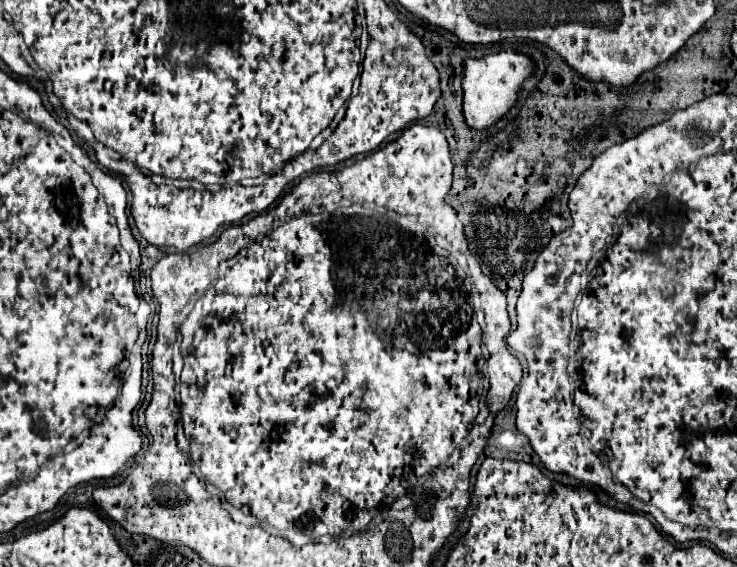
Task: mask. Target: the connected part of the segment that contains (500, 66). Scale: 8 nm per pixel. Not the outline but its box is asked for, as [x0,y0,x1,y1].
[464,50,532,130]

